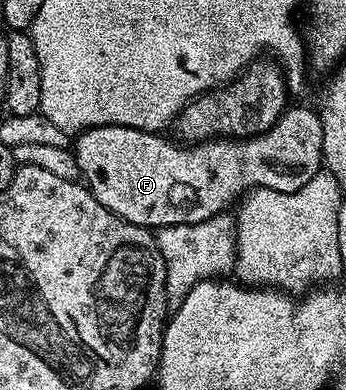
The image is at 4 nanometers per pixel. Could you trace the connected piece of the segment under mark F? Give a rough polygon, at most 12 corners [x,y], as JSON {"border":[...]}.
{"border":[[315,109],[189,144],[109,124],[74,160],[141,228],[195,224],[324,168]]}

